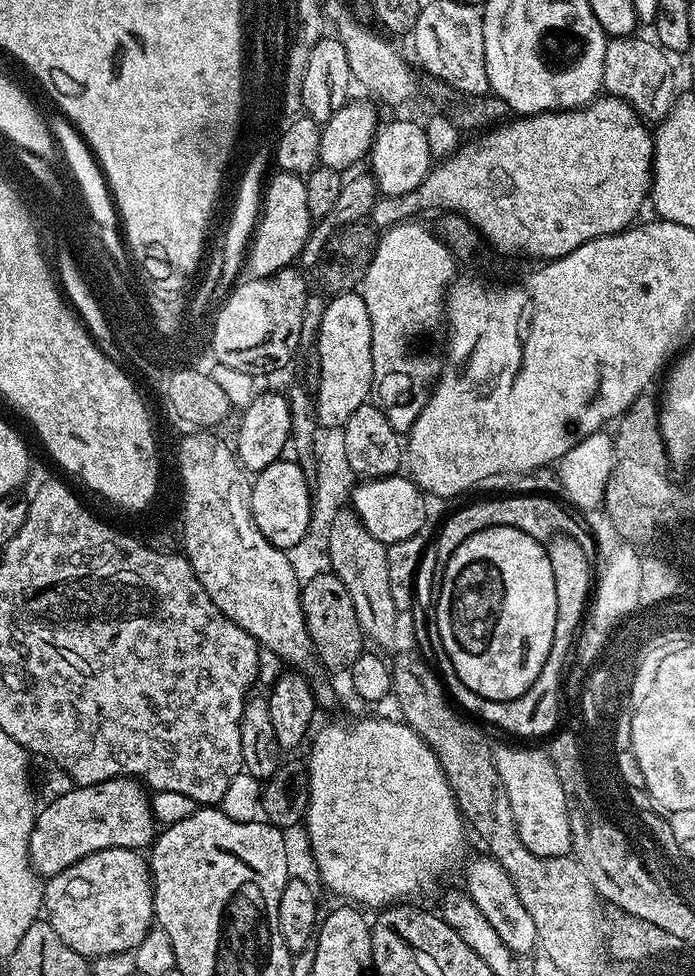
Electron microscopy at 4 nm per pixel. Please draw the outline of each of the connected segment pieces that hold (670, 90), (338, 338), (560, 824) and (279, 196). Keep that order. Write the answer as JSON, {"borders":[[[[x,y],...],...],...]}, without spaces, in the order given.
{"borders":[[[[639,35],[618,36],[609,39],[604,63],[603,91],[609,96],[625,100],[640,119],[645,122],[659,122],[672,108],[678,89],[672,77],[669,53],[665,52],[655,39],[639,40]]],[[[359,291],[344,292],[325,303],[314,352],[320,357],[320,389],[314,394],[319,427],[343,429],[350,414],[369,403],[372,390],[370,314],[366,314],[366,302]]],[[[497,745],[493,749],[493,756],[523,844],[539,856],[567,855],[571,851],[571,838],[566,798],[561,791],[564,783],[558,776],[547,751],[542,748],[538,750]]],[[[277,171],[272,181],[267,181],[262,192],[262,211],[250,241],[250,251],[246,256],[246,268],[263,274],[273,269],[289,267],[299,257],[302,246],[308,243],[314,227],[310,210],[306,206],[305,177],[289,172]]]]}

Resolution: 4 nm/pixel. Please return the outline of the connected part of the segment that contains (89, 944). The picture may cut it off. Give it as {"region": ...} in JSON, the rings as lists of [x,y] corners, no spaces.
{"region":[[[135,848],[98,850],[74,862],[66,871],[59,872],[44,884],[42,912],[48,924],[58,930],[58,938],[78,954],[95,958],[102,954],[132,952],[154,927],[152,874],[148,861]]]}

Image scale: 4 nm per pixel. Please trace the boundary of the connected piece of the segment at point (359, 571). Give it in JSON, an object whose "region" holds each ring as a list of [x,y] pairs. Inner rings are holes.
{"region":[[[341,510],[329,536],[329,565],[331,571],[346,586],[350,602],[354,602],[354,614],[358,614],[360,629],[365,637],[376,644],[388,644],[396,636],[398,613],[394,606],[394,597],[390,595],[390,570],[386,567],[388,549],[358,518],[355,510]]]}

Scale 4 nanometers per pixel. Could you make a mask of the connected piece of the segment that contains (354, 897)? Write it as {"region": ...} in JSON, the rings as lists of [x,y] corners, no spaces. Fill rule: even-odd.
{"region":[[[368,716],[365,720],[336,720],[333,724],[324,724],[317,730],[316,737],[314,737],[315,732],[311,737],[312,749],[309,750],[308,761],[306,761],[310,798],[308,812],[304,815],[302,823],[308,830],[310,850],[313,852],[316,871],[320,875],[320,883],[324,888],[328,887],[334,895],[345,896],[348,899],[345,901],[364,910],[369,910],[368,908],[383,910],[401,902],[415,901],[415,896],[434,891],[436,880],[442,879],[447,872],[454,871],[460,863],[461,867],[466,860],[466,855],[464,856],[466,821],[450,790],[446,774],[432,747],[408,724],[396,720],[375,720],[374,717]]]}

